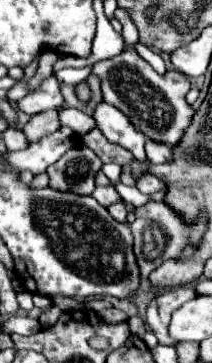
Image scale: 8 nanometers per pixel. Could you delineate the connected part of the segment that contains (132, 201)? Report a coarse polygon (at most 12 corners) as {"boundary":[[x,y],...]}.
{"boundary":[[119,182],[117,192],[126,204],[138,208],[149,200],[163,201],[166,192],[139,195],[136,186]]}

